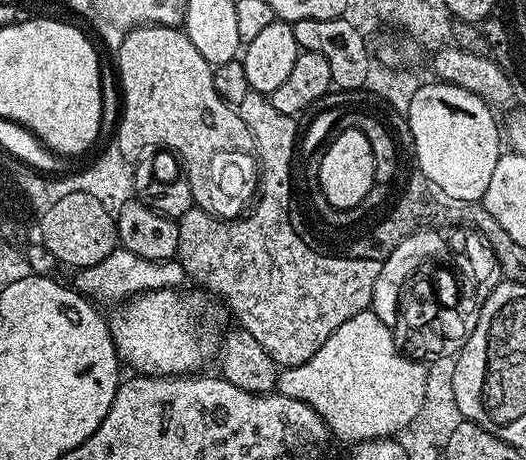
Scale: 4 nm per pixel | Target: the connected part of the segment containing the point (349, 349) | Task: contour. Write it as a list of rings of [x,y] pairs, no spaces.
[[[368,309],[352,316],[352,320],[344,320],[344,324],[320,344],[320,352],[316,352],[312,360],[279,369],[276,390],[292,400],[308,403],[322,417],[335,439],[357,444],[373,438],[394,438],[408,429],[424,404],[426,375],[427,367],[406,357],[398,349],[393,329]]]

